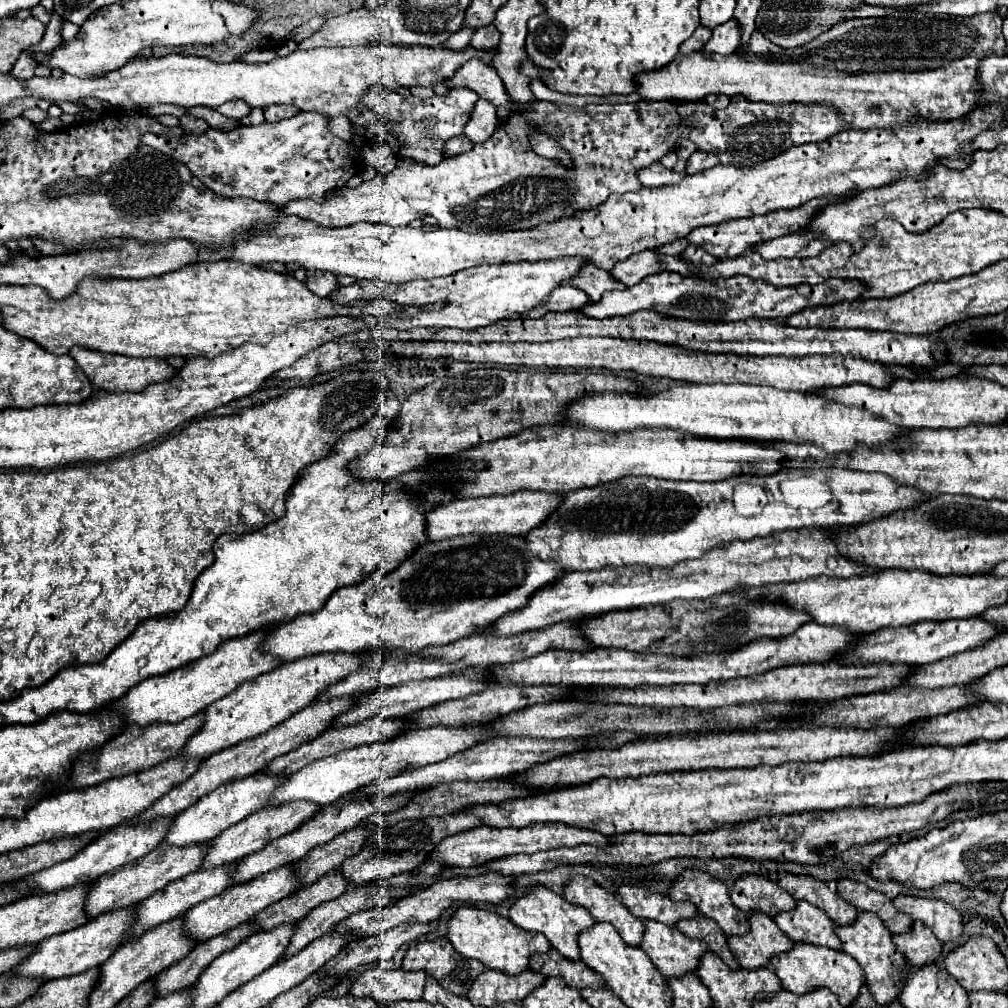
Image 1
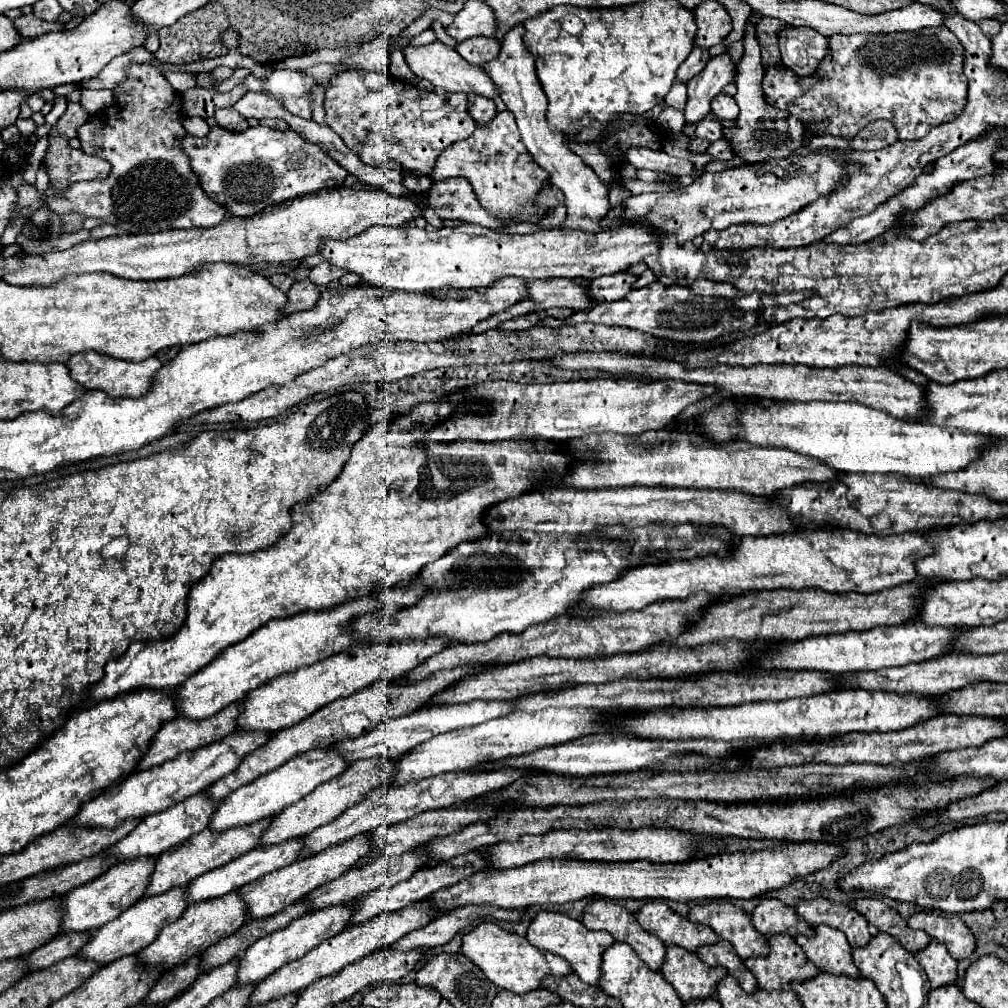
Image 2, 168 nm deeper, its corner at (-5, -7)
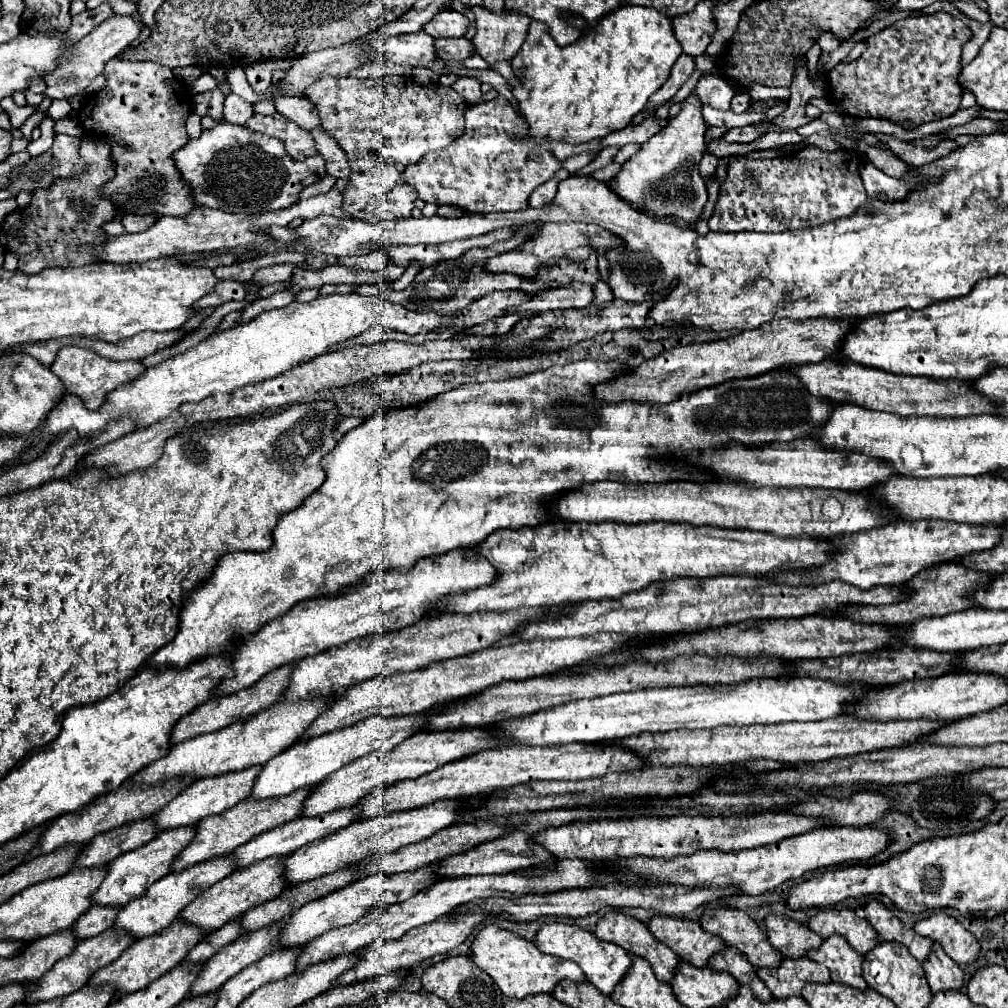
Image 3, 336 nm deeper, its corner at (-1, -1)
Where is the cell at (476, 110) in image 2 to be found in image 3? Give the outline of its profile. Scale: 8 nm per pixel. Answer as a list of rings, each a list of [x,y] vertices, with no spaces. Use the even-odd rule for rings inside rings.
[[[459,77],[455,83],[453,83],[453,89],[461,95],[461,97],[465,97],[465,101],[467,103],[471,103],[471,105],[475,105],[475,103],[479,103],[479,99],[481,99],[481,83],[479,83],[479,79],[475,79],[475,77]]]

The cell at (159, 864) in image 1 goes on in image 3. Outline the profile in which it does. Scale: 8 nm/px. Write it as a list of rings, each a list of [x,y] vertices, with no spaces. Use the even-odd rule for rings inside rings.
[[[313,787],[307,789],[297,789],[291,795],[283,795],[283,797],[275,797],[275,799],[267,799],[267,801],[253,801],[253,799],[245,799],[241,803],[237,803],[235,807],[219,813],[219,815],[211,815],[205,817],[203,821],[199,821],[197,825],[197,835],[193,839],[193,843],[189,847],[185,847],[181,851],[181,855],[175,859],[173,863],[173,871],[181,871],[187,869],[189,865],[207,861],[211,857],[219,857],[219,855],[229,855],[233,853],[239,845],[251,841],[253,837],[257,837],[263,831],[269,831],[273,827],[279,827],[283,823],[289,823],[293,819],[297,819],[303,813],[303,801],[311,795]]]

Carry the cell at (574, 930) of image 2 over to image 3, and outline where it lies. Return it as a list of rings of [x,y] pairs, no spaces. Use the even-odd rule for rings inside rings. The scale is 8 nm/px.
[[[549,923],[537,933],[535,945],[537,945],[539,951],[543,951],[547,955],[555,955],[555,957],[561,957],[561,959],[575,961],[583,969],[583,973],[587,975],[589,983],[595,985],[603,995],[611,995],[615,985],[631,969],[631,955],[625,949],[621,949],[619,945],[607,945],[607,943],[599,941],[593,933],[589,933],[581,927],[575,927],[575,925]]]

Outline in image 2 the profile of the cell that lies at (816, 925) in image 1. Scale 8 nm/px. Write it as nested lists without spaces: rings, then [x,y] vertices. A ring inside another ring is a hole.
[[[819,925],[815,927],[813,937],[797,935],[795,943],[801,945],[809,961],[815,963],[821,971],[859,977],[859,969],[853,965],[851,959],[851,945],[847,943],[847,937],[839,929]]]

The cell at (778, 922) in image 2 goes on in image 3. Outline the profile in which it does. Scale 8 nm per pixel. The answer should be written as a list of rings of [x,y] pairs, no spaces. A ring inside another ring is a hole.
[[[769,915],[765,919],[765,931],[775,949],[785,957],[805,957],[809,949],[819,949],[823,939],[817,933],[811,933],[807,925],[801,925],[783,915]]]

